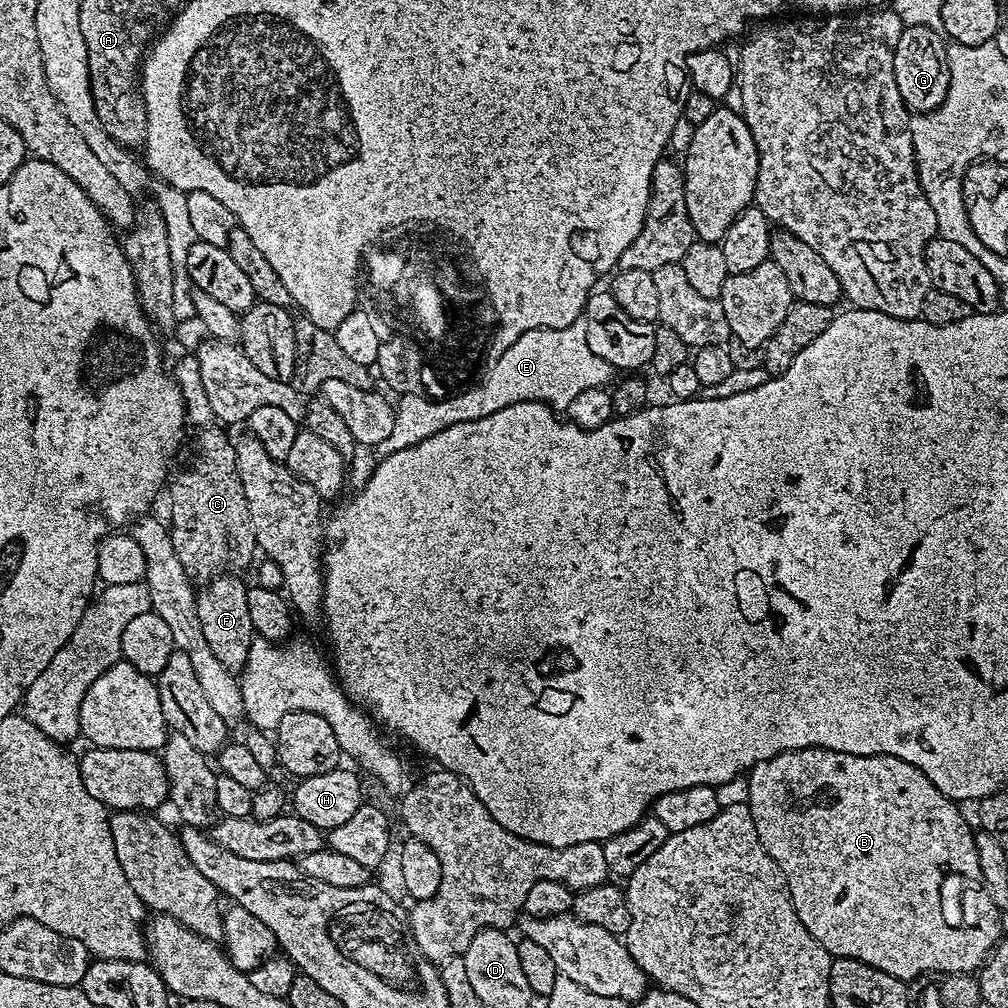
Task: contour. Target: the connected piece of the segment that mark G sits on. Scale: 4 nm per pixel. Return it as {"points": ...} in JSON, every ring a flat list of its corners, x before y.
{"points":[[909,23,902,30,898,38,898,46,894,46,892,53,894,54,894,82,898,82,898,94,902,94,902,102,909,113,927,114,939,108,950,86,945,37,939,31,924,25]]}

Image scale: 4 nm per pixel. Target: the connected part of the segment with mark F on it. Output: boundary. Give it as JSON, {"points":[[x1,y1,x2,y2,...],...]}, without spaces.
{"points":[[225,574,207,581,196,593,198,622,202,626,206,646,210,646,211,652,226,670,235,674,239,674,246,666,246,654,250,654,250,642,254,635,248,589,249,585,243,584,236,574]]}

